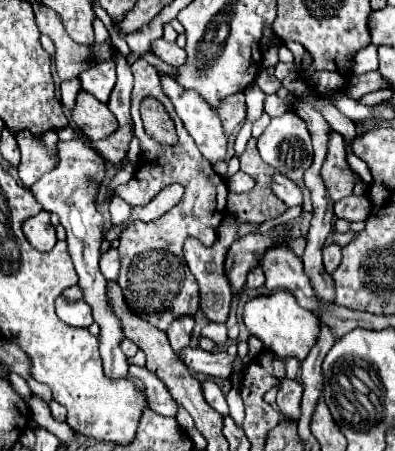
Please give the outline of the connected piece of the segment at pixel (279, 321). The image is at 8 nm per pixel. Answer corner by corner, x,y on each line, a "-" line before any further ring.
276,290
266,296
256,296
244,306
244,324
252,336
256,336
264,348
278,358
288,358
296,356
298,360
304,360
310,352
310,348
316,342
316,336
320,332
318,328
318,318
310,312
300,308
296,298
288,290

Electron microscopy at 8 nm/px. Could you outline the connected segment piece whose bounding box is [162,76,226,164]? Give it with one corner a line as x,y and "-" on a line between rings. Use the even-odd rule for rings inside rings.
162,76
162,86
202,156
212,164
226,160
226,136
222,132
220,116
206,104
200,94
184,90
172,78

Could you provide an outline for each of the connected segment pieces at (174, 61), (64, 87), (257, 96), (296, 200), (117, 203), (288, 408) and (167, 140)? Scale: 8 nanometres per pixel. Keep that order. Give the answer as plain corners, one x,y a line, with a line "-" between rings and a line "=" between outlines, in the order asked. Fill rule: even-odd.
158,38
152,42
152,54
172,66
180,66
186,60
186,52
178,48
174,42
166,42
164,38
=
77,79
62,82
60,85
60,91
63,106
72,110
75,104
76,96
80,89
81,85
=
256,84
248,86
244,90
244,94
246,94
246,120
256,122
264,112
264,98
266,96
262,94
262,90
=
276,174
272,182
272,190
286,206
302,206
302,190
290,178
=
114,195
109,203
109,211
111,214
111,222
113,225
121,224
125,222
131,211
131,206
129,206
123,199
=
282,380
278,390
278,410
282,412
282,418
288,418
290,422
298,422
300,418
300,398
302,398
302,384
296,380
=
144,98
142,100
142,106
140,106
140,114
142,114
142,122
144,122
144,128
146,132
169,146
176,144
178,137
174,122
170,118
170,114
166,112
166,108
156,100
156,98

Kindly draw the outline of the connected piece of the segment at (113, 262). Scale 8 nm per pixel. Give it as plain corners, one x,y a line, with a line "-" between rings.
108,248
100,258
100,270
102,270
104,278
106,280
116,280
118,278
118,268
120,268
118,250
116,248

